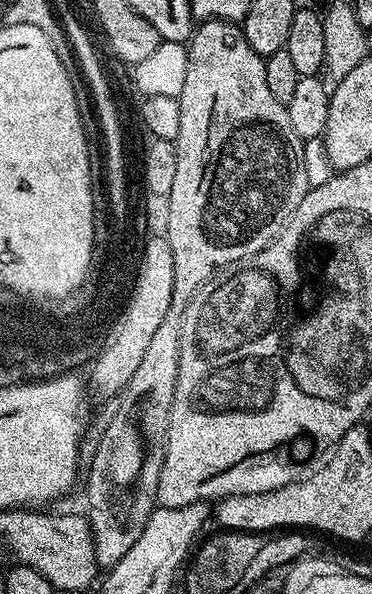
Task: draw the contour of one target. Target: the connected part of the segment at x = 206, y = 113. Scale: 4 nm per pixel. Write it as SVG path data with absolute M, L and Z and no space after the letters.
M209 19L201 22L193 30L187 48L186 81L182 85L182 93L179 97L182 117L175 142L178 169L174 172L174 185L166 197L166 203L168 203L166 238L170 245L170 253L174 253L174 289L172 290L170 309L166 309L166 317L162 317L162 325L158 325L154 337L150 337L150 345L146 345L146 354L142 356L142 362L138 364L138 370L134 372L134 377L130 377L130 381L120 392L118 396L120 404L116 407L116 416L109 421L108 428L105 429L104 436L101 437L100 444L97 445L96 452L92 455L92 464L88 467L88 508L86 508L86 514L88 524L92 530L94 549L96 550L96 565L100 569L111 569L114 565L118 565L118 561L122 561L122 557L126 557L126 553L130 553L134 541L138 541L138 537L142 537L142 529L146 529L146 521L151 517L154 510L156 490L158 489L160 470L164 460L164 434L168 432L170 405L174 405L174 385L178 385L178 353L182 345L182 321L186 313L186 305L190 305L196 290L207 279L211 279L213 275L217 274L218 269L227 269L233 263L242 263L245 259L249 259L251 255L257 255L259 251L266 249L266 245L274 242L277 235L288 226L289 217L296 212L298 205L302 205L302 201L310 189L308 167L304 164L305 140L300 139L298 133L294 133L294 125L290 125L287 106L280 103L278 97L274 97L274 93L270 93L270 88L266 85L265 56L260 55L254 49L250 49L250 41L246 41L243 30L235 22L226 19Z

